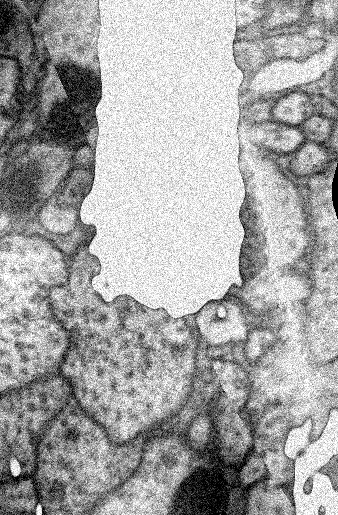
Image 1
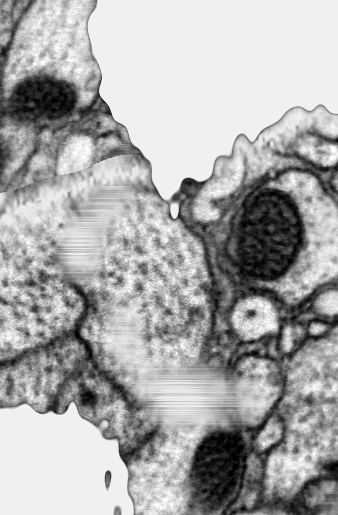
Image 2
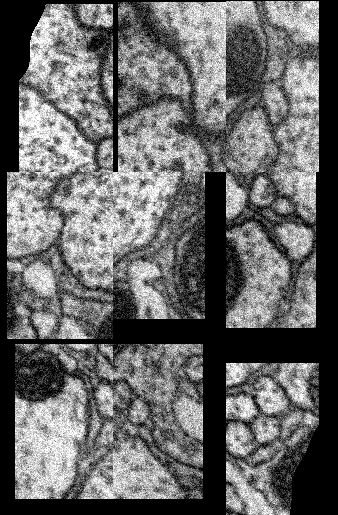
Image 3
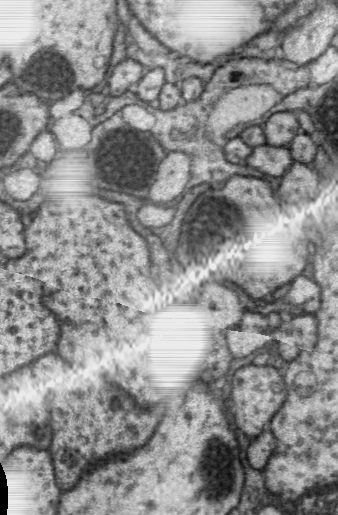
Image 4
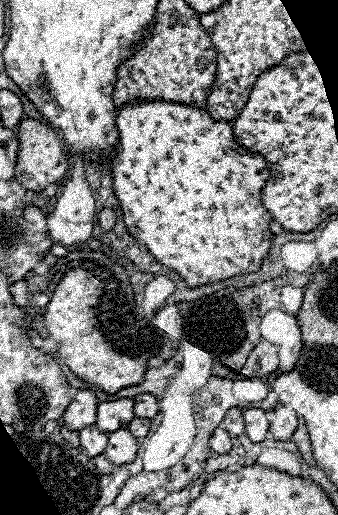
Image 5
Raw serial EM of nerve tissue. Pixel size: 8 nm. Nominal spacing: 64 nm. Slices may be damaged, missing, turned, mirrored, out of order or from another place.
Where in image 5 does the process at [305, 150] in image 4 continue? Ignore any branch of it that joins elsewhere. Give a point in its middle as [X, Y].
[92, 441]

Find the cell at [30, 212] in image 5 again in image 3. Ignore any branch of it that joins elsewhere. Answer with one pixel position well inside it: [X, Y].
[262, 193]

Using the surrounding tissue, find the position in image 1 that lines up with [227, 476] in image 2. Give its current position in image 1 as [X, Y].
[209, 512]

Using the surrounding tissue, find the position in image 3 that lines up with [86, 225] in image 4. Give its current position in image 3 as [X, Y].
[112, 262]

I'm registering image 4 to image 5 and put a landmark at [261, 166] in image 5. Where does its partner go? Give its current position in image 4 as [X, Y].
[47, 292]

